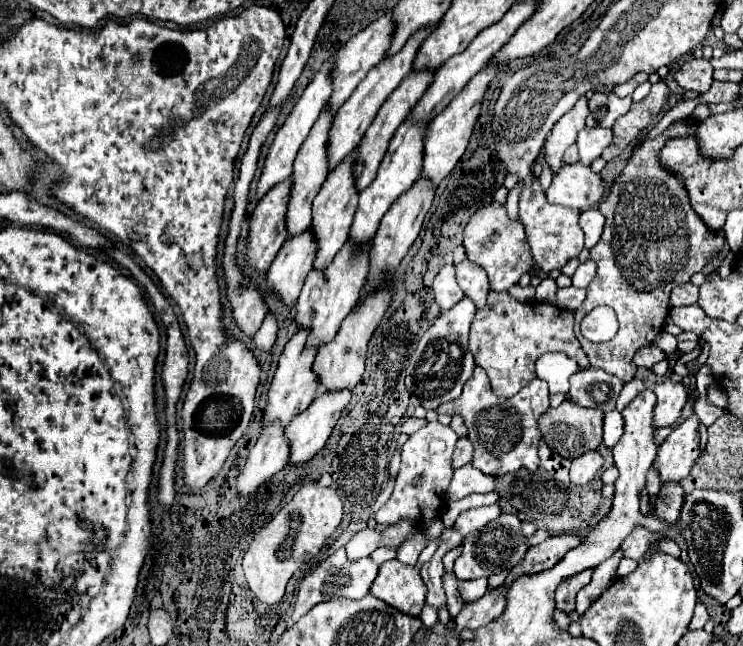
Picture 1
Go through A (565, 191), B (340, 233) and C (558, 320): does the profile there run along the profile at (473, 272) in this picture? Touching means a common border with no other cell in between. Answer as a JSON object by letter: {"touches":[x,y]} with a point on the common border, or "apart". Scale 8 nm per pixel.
{"A":"apart","B":"apart","C":{"touches":[486,301]}}

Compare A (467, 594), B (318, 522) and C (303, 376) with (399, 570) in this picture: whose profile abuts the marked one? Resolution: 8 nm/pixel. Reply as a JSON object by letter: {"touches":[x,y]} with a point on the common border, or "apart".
{"A":"apart","B":"apart","C":"apart"}

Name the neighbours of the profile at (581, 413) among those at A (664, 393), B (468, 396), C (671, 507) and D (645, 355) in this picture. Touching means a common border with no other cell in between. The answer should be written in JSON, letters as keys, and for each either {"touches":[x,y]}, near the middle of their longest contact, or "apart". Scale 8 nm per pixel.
{"A":"apart","B":{"touches":[539,419]},"C":"apart","D":"apart"}

